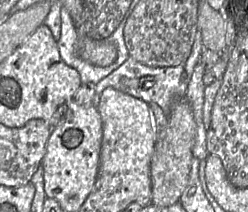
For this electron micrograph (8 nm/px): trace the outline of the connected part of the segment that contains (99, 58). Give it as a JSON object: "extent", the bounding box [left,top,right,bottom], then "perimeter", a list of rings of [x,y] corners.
{"extent":[75,32,117,67],"perimeter":[[[77,32],[75,51],[83,60],[98,67],[111,65],[117,57],[117,47],[111,41],[111,36],[95,40],[85,35],[79,35]]]}

